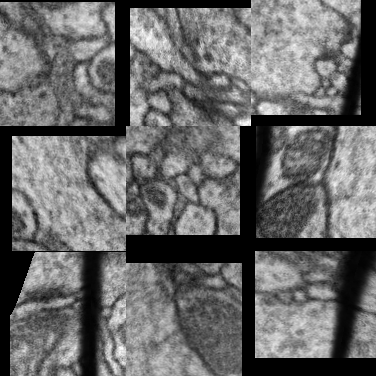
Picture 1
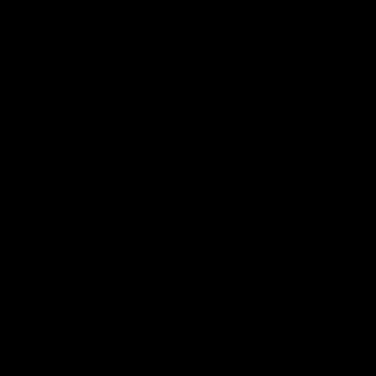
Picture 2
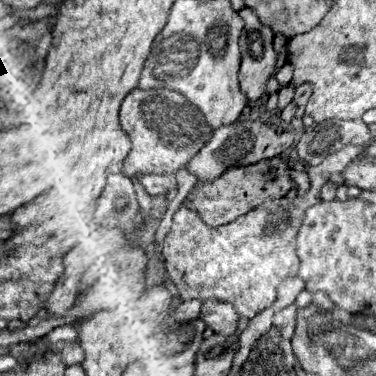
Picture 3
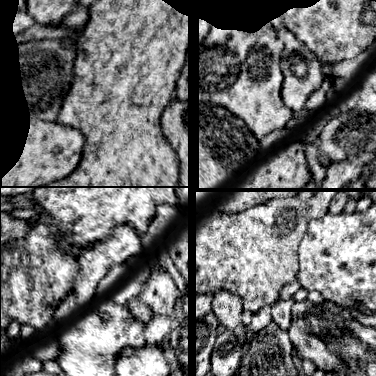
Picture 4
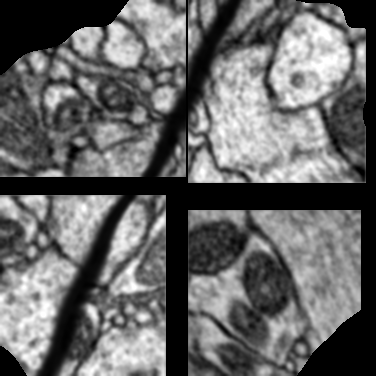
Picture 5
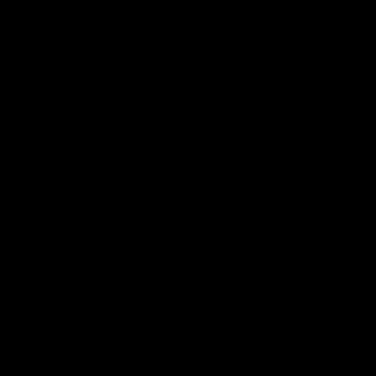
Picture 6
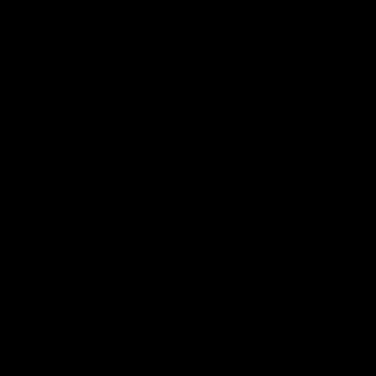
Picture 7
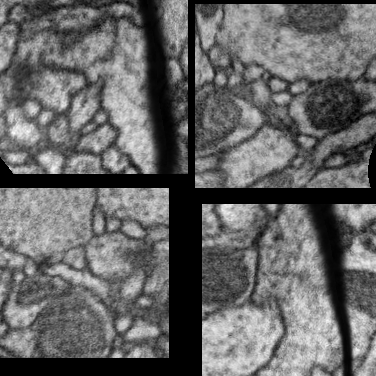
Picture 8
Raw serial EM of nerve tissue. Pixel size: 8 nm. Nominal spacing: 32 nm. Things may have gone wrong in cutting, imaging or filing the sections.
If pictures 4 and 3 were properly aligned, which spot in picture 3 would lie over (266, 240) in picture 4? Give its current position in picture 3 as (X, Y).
(258, 241)

